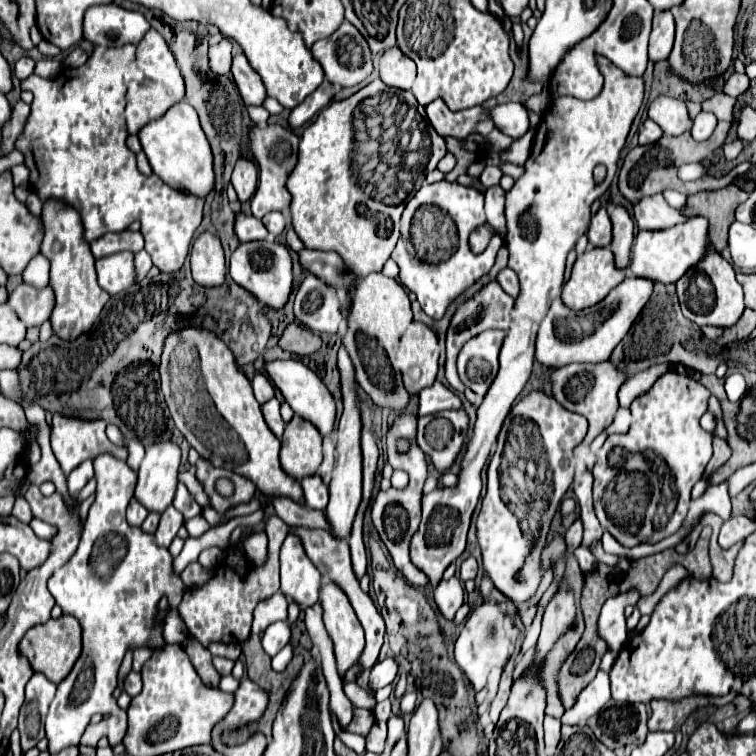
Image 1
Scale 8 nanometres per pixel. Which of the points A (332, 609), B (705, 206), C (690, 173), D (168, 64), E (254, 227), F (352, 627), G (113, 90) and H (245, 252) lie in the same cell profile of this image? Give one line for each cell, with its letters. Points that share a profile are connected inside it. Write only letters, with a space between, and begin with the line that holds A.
A F
B
C
D
E
G
H

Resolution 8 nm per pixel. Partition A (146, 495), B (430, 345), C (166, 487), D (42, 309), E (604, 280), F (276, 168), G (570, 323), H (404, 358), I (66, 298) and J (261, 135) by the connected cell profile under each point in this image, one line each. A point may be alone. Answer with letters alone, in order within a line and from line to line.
A C
B H
D
E
F J
G
I

